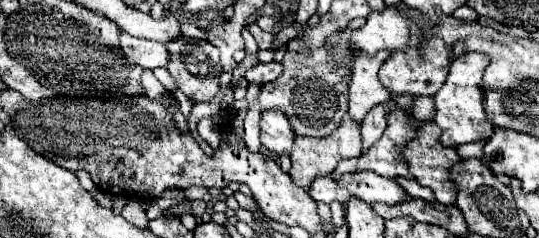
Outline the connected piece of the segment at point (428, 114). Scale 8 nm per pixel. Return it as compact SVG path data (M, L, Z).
M418 96L415 97L412 106L412 113L417 120L430 120L433 116L434 104L431 97Z

